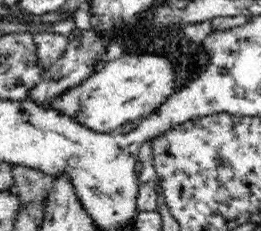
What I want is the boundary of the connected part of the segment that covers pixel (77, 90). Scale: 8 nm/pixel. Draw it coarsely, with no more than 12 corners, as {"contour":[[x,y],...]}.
{"contour":[[124,53],[52,101],[93,131],[179,91],[162,55]]}

